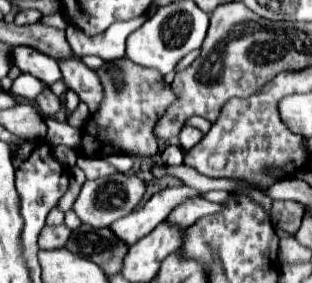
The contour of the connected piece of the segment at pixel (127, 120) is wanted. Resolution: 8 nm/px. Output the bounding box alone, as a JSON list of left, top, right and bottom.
[78,56,178,158]

